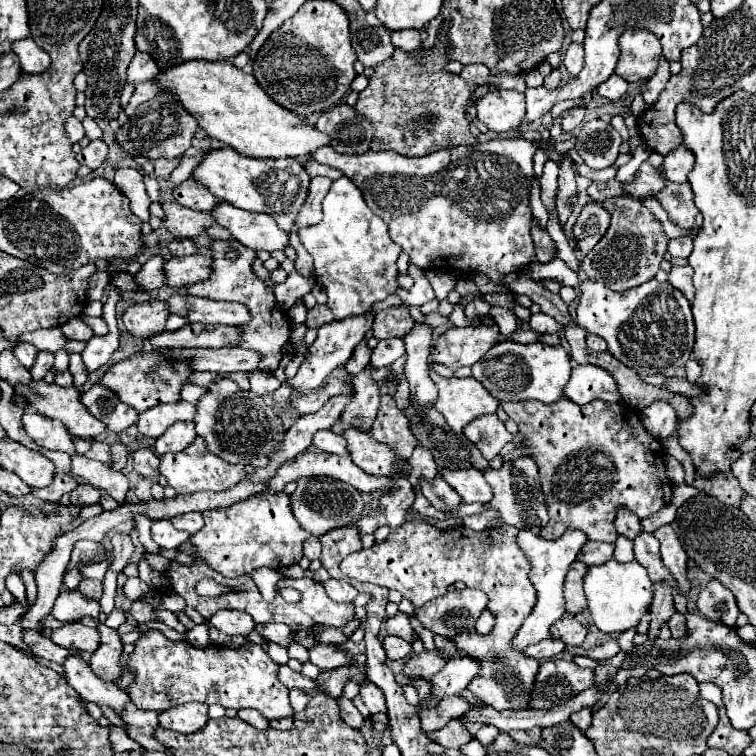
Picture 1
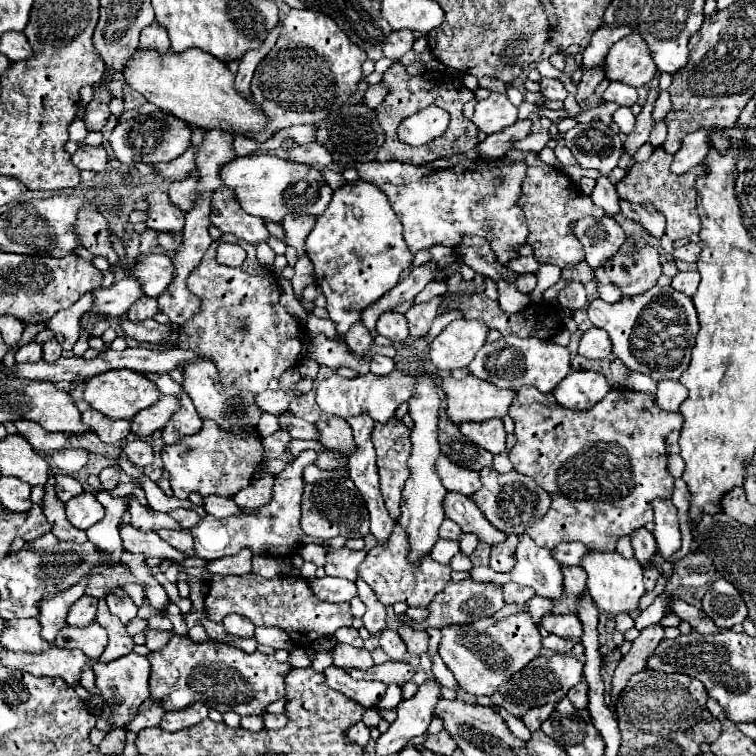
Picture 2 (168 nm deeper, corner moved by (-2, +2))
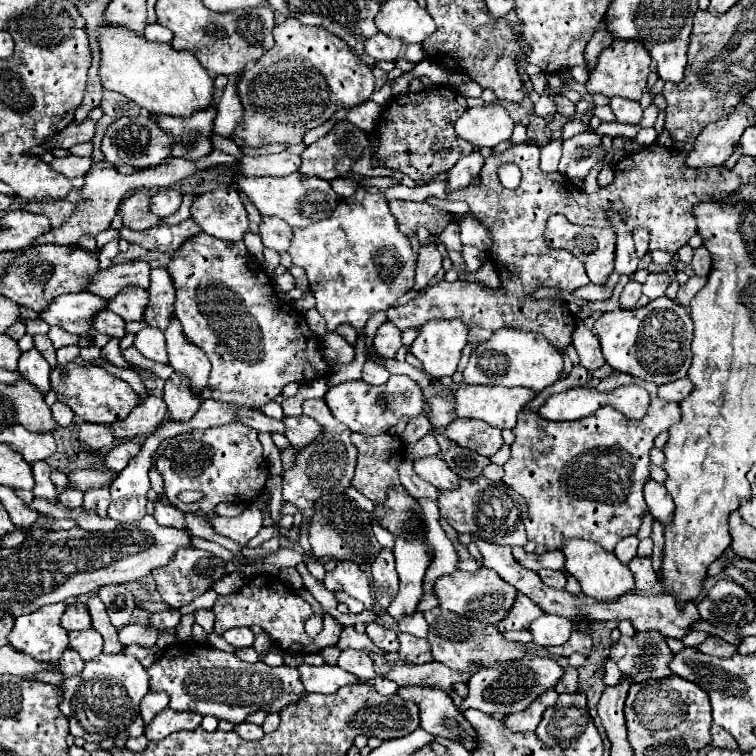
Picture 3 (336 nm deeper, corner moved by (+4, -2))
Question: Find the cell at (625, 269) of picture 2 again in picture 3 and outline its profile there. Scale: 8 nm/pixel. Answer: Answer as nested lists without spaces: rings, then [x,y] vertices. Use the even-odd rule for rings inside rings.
[[[628,281],[628,285],[620,293],[620,309],[636,309],[640,295],[642,295],[642,285],[638,281]]]

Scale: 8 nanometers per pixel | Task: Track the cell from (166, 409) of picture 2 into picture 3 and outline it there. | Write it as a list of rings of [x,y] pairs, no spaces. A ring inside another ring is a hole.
[[[150,395],[146,401],[134,407],[126,419],[112,423],[112,435],[116,439],[134,439],[138,435],[154,433],[162,425],[164,415],[166,403],[160,397]]]

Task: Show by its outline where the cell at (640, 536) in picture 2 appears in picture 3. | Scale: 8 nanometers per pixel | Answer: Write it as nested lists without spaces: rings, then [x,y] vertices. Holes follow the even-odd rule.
[[[634,557],[630,563],[628,563],[634,579],[636,579],[636,591],[644,593],[644,591],[652,591],[652,587],[656,585],[658,581],[658,575],[656,571],[652,569],[652,563],[648,557]]]

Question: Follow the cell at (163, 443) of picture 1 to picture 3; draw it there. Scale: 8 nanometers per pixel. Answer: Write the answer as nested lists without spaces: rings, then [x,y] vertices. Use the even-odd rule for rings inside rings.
[[[172,373],[164,385],[164,401],[168,405],[170,417],[176,421],[188,421],[200,407],[200,397],[194,395],[188,377],[182,373]]]

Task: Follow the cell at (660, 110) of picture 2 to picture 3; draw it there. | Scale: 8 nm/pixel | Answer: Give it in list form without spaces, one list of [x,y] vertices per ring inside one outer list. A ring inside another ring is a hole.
[[[642,128],[635,136],[634,141],[641,146],[653,144],[657,139],[657,133],[654,128]]]

